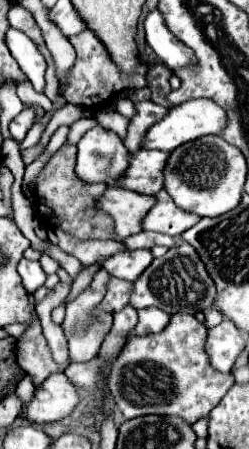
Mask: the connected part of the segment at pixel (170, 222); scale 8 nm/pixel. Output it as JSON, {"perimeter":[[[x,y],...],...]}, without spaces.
{"perimeter":[[[163,189],[155,195],[155,199],[157,199],[155,207],[141,221],[143,231],[157,231],[175,237],[191,229],[201,219],[199,215],[177,209],[173,199]]]}

